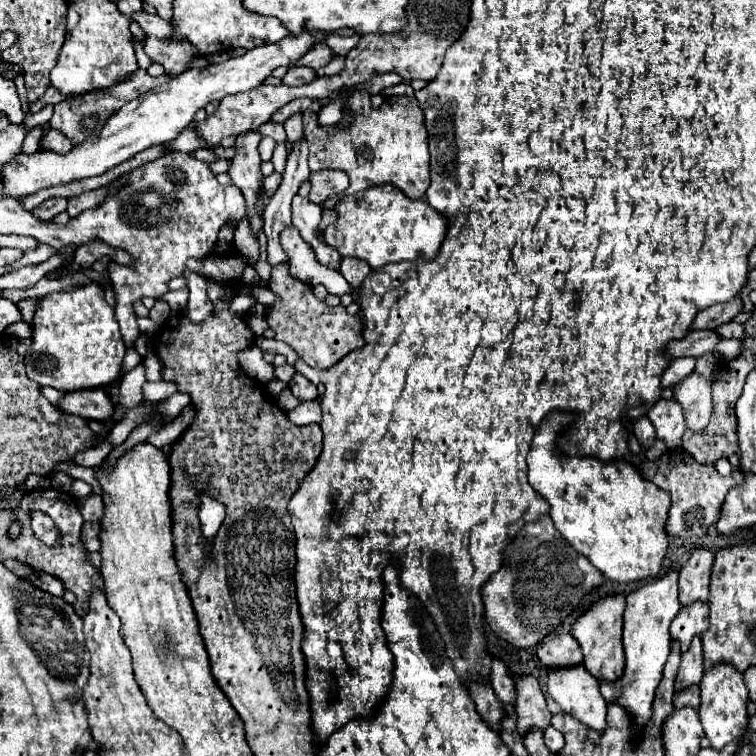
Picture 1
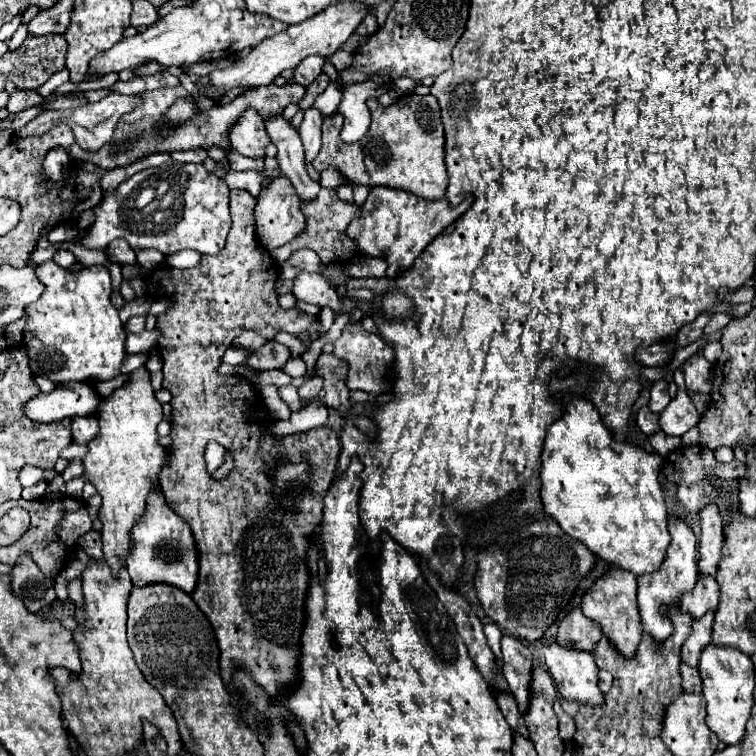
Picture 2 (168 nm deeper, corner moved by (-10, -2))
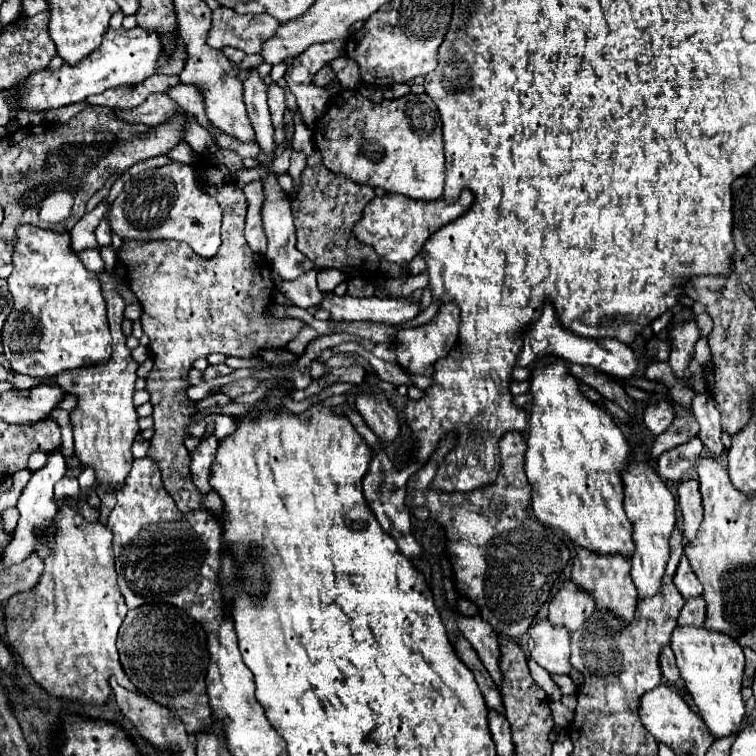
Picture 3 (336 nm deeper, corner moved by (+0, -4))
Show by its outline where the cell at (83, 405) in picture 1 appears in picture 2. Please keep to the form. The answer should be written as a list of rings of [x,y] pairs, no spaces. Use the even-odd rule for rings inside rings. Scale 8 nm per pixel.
[[[60,384],[50,394],[34,396],[24,412],[30,420],[56,422],[72,416],[94,416],[98,412],[100,396],[90,384]]]

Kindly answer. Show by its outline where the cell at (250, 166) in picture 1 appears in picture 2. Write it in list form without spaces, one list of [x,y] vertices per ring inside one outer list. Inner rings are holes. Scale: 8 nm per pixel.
[[[244,112],[242,120],[238,120],[230,130],[230,140],[232,148],[236,148],[240,154],[248,158],[266,158],[266,146],[270,144],[270,136],[258,112]]]

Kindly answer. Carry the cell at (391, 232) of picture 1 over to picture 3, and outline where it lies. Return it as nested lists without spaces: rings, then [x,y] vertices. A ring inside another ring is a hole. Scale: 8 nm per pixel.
[[[464,190],[462,196],[454,204],[448,204],[444,200],[422,202],[422,200],[412,200],[408,196],[402,196],[402,194],[386,194],[382,198],[376,196],[364,208],[364,216],[354,226],[354,234],[360,242],[370,244],[376,250],[376,254],[380,254],[384,260],[404,266],[414,260],[414,256],[422,250],[424,242],[436,230],[460,218],[460,214],[468,212],[472,202],[474,202],[474,194],[470,190]]]

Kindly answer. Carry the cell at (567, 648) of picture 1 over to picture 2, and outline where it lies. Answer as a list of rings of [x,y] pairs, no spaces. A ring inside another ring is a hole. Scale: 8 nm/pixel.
[[[574,608],[558,628],[558,644],[562,646],[572,646],[572,648],[582,648],[592,652],[598,640],[602,638],[602,632],[598,630],[598,624],[588,620],[580,608]]]

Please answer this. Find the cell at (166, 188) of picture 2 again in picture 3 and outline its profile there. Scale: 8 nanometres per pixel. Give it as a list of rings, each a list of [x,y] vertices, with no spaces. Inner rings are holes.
[[[168,162],[162,168],[144,170],[130,178],[122,194],[114,200],[108,220],[112,232],[120,238],[180,240],[190,244],[190,248],[204,258],[212,258],[220,248],[222,208],[212,196],[200,190],[194,180],[192,166],[188,164]]]

